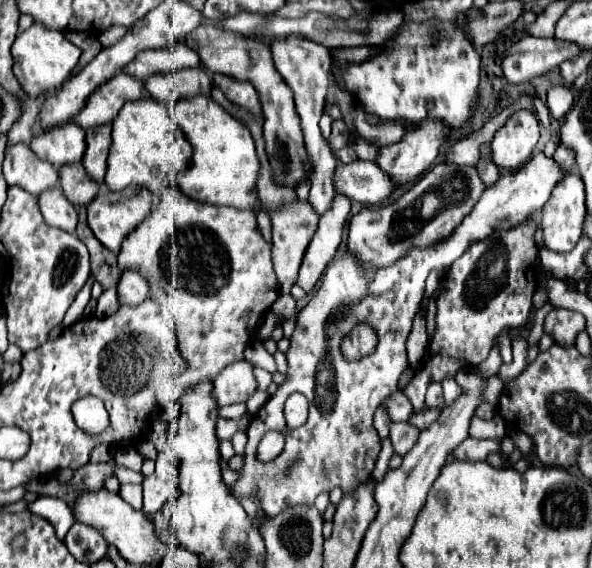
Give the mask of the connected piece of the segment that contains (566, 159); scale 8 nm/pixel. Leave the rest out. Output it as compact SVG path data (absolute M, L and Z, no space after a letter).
M560 147L560 149L556 149L556 153L554 153L554 159L562 165L562 169L564 169L566 173L572 171L572 167L574 167L574 163L576 163L574 157L576 157L576 155L572 155L572 151L568 151L566 147Z

